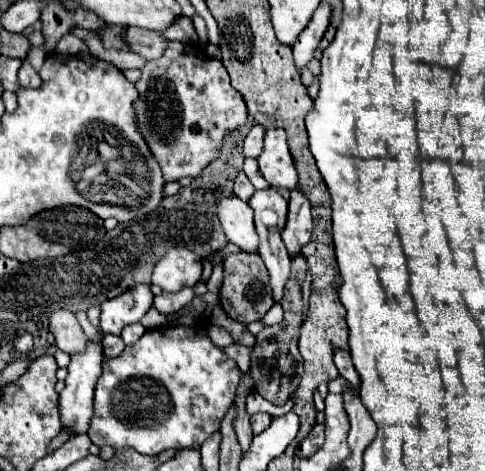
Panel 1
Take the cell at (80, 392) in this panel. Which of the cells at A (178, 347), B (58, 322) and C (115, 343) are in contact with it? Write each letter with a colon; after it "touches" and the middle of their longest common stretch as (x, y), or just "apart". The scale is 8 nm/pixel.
A: touches (93, 395)
B: touches (79, 350)
C: touches (102, 348)

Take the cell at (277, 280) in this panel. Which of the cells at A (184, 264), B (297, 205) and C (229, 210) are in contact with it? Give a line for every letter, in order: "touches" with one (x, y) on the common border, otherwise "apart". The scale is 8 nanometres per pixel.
A: apart
B: touches (282, 230)
C: touches (254, 226)

